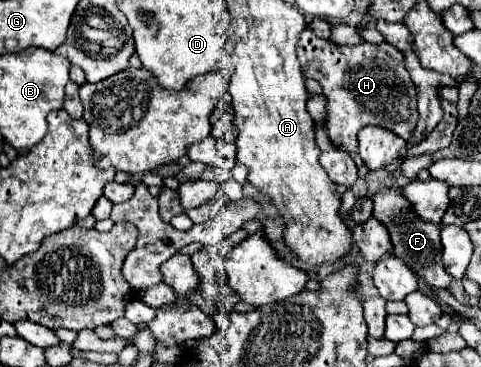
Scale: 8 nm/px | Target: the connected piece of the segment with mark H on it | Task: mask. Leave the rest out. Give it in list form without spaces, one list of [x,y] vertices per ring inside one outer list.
[[[307,26],[301,32],[297,52],[305,76],[321,84],[323,96],[329,102],[325,126],[333,146],[341,148],[343,152],[357,152],[357,132],[369,124],[387,128],[407,142],[413,138],[419,118],[417,86],[405,68],[405,54],[399,48],[389,42],[337,46],[331,40],[317,38]]]

